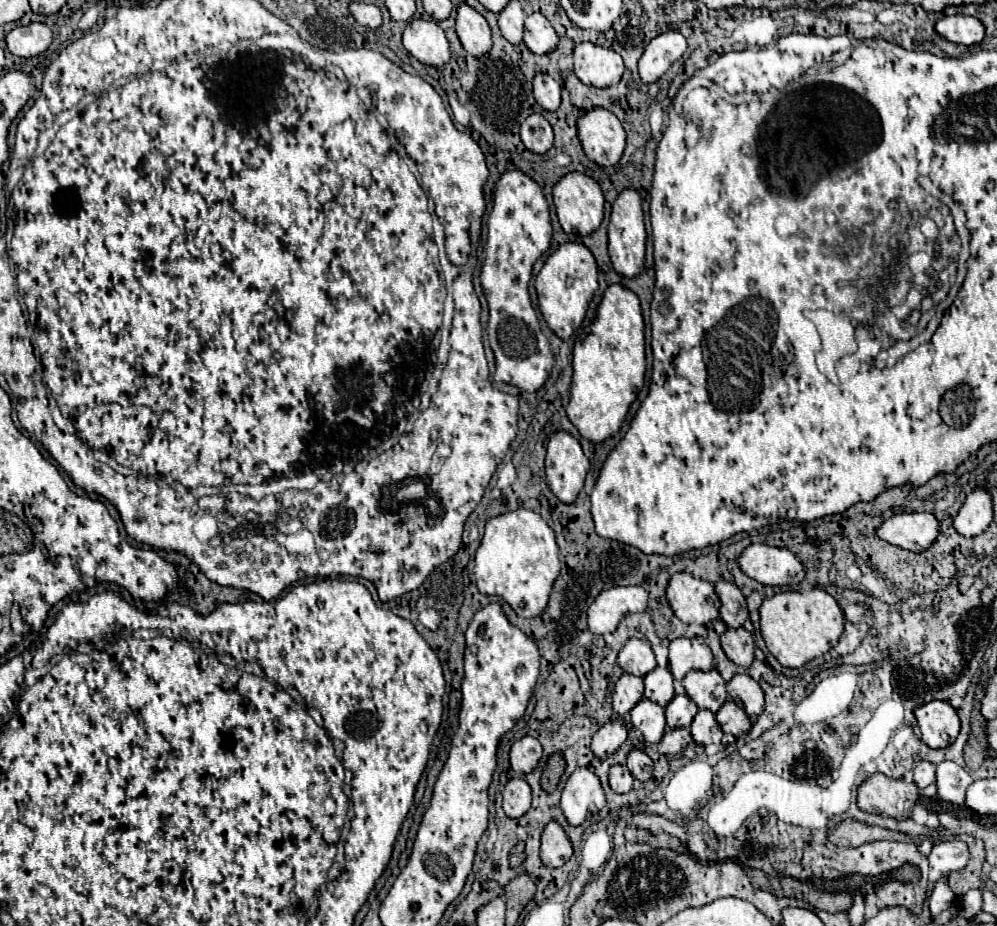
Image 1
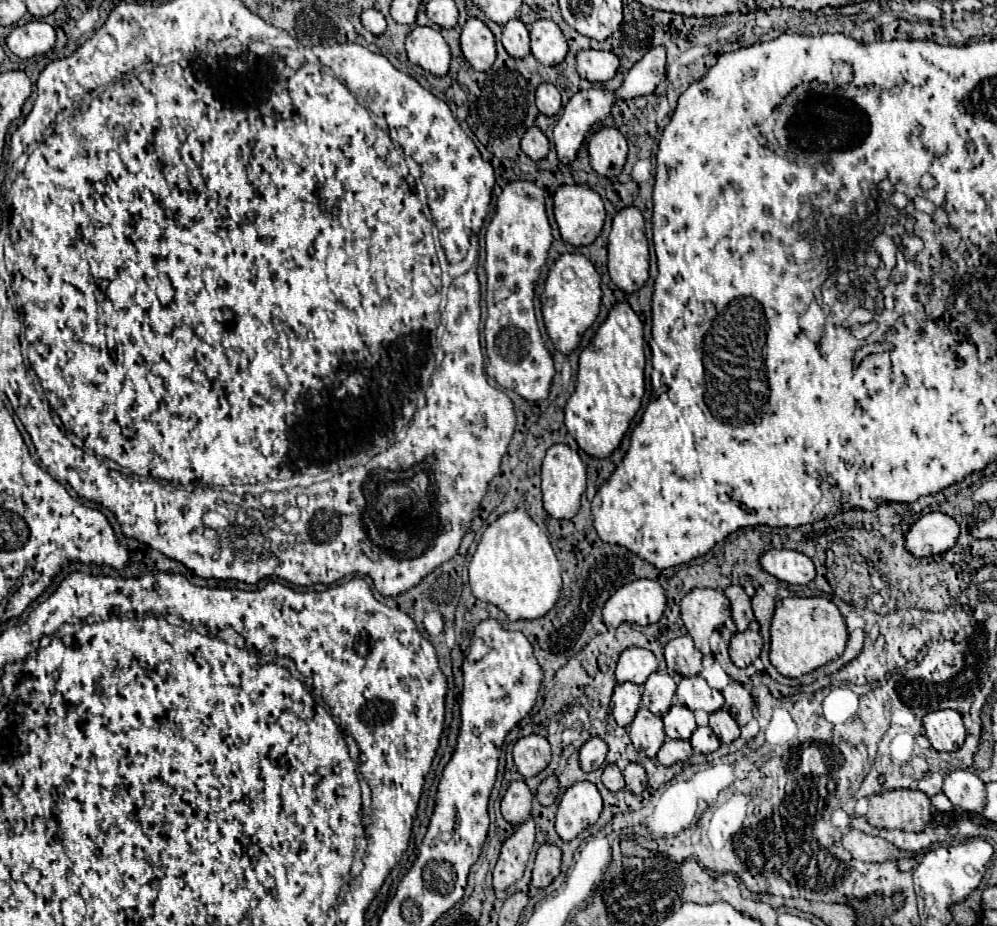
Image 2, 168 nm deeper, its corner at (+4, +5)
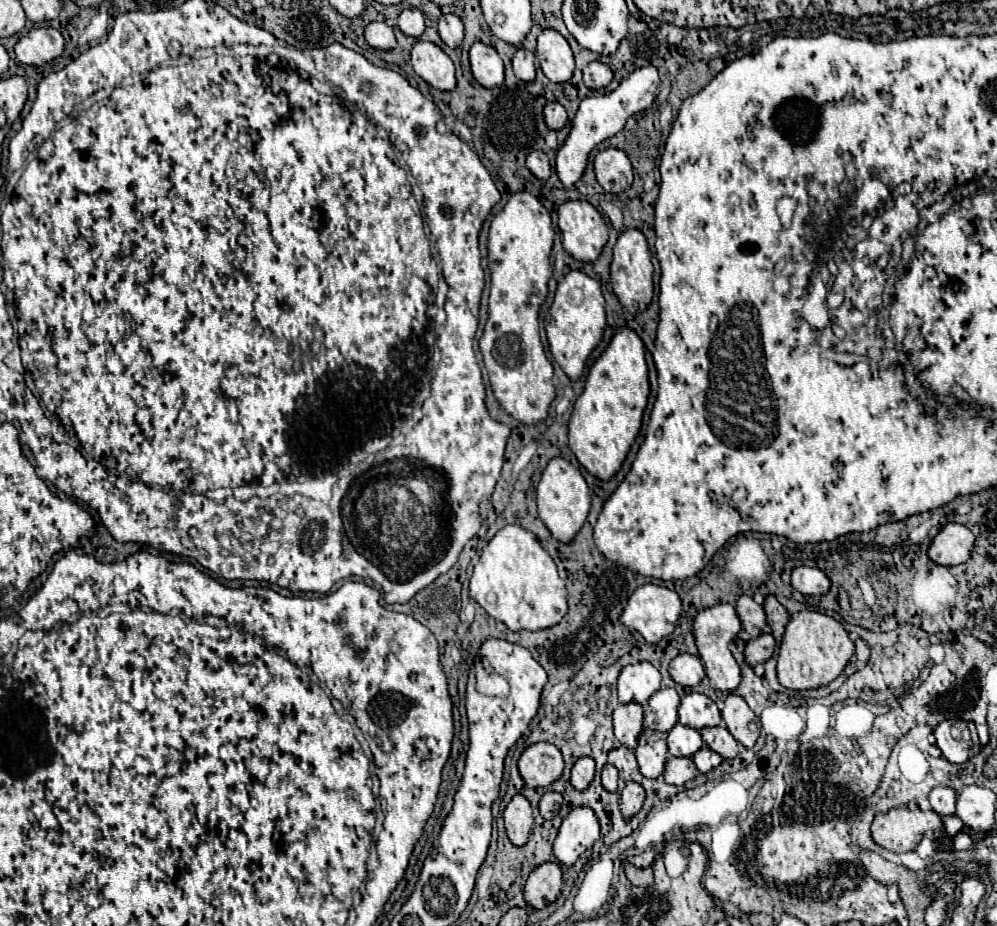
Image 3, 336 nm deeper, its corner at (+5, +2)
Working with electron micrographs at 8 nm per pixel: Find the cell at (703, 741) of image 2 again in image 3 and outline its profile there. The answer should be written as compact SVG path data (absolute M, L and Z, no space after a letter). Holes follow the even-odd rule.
M705 745L705 747L701 747L699 755L693 757L693 761L695 761L699 773L709 773L709 771L713 771L715 767L719 767L723 759L719 759L719 755L715 755L715 751L711 751L711 749Z

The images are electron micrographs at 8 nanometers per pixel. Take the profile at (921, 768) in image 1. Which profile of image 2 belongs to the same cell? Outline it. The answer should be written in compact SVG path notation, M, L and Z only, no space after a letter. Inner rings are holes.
M926 772L926 774L920 778L918 788L920 788L924 794L932 796L932 794L940 792L940 784L942 784L942 780L944 780L944 776L942 776L940 772Z

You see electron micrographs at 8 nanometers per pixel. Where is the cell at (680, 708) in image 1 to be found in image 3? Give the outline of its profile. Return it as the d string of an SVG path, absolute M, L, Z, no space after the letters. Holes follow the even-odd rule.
M677 723L667 735L667 745L673 757L693 757L703 747L703 739L699 731L691 731L691 727Z

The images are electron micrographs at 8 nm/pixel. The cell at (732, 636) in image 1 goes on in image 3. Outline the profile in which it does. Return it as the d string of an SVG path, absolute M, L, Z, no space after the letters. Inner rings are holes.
M763 633L757 639L751 639L745 647L745 659L751 667L765 663L771 659L773 655L773 647L775 647L775 637L771 633Z

